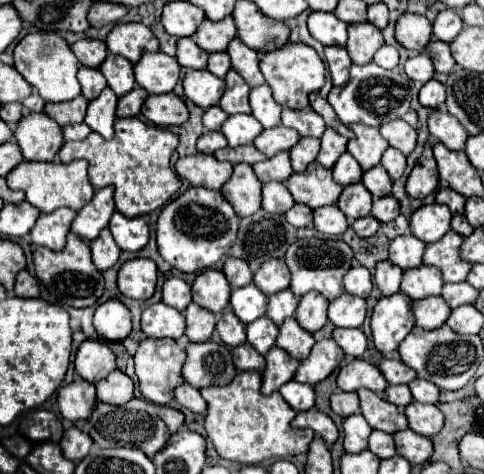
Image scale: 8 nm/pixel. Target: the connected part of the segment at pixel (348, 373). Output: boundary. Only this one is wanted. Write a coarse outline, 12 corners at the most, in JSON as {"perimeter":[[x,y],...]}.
{"perimeter":[[353,360],[339,370],[343,392],[359,388],[381,394],[387,380],[377,366]]}

